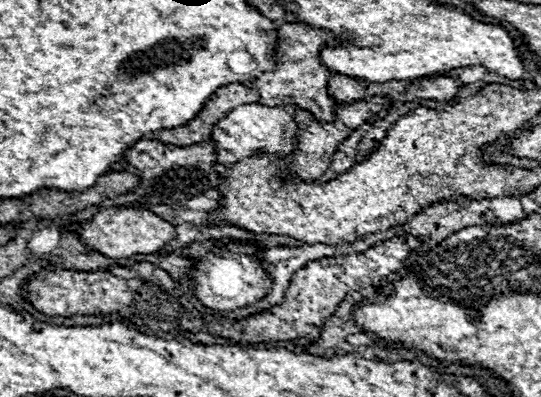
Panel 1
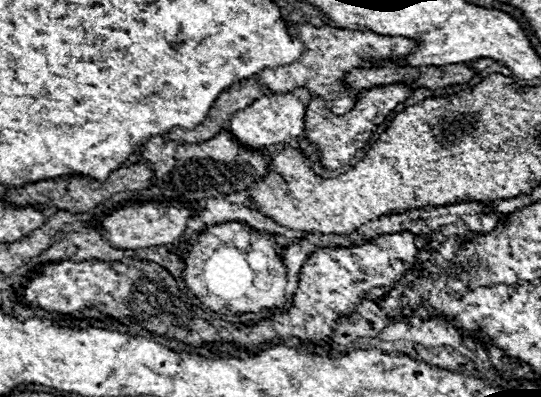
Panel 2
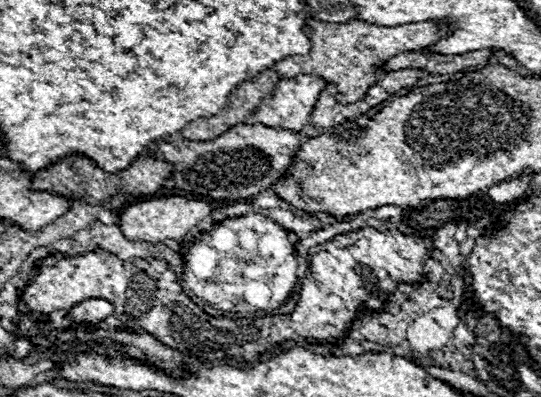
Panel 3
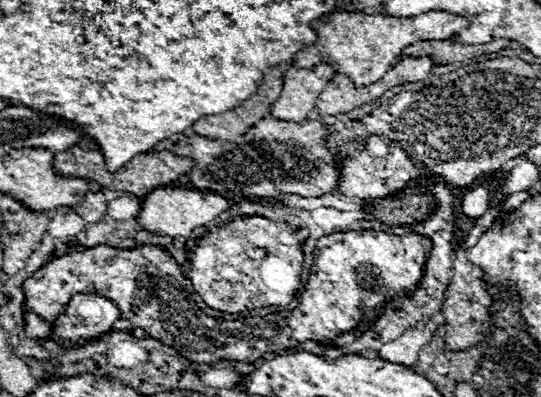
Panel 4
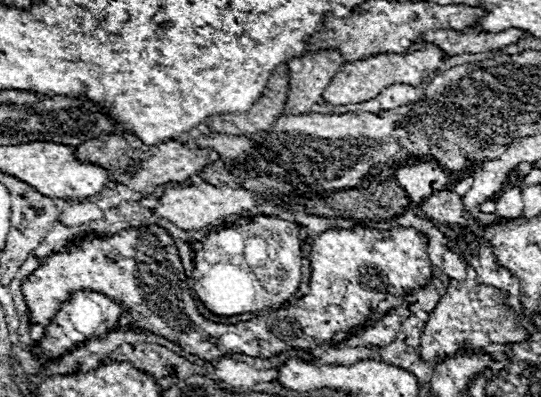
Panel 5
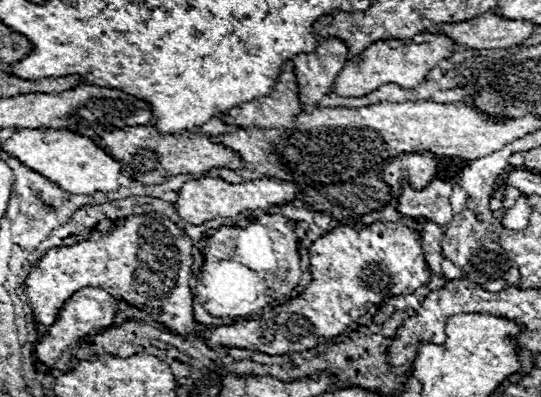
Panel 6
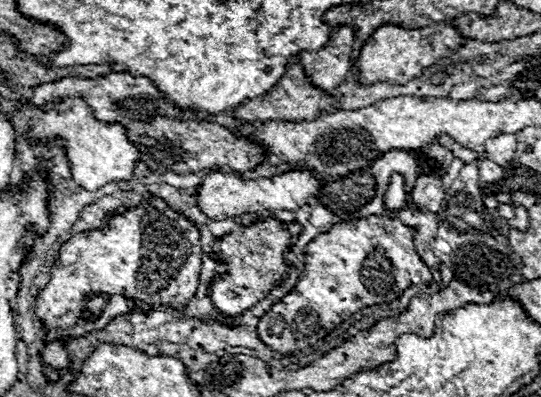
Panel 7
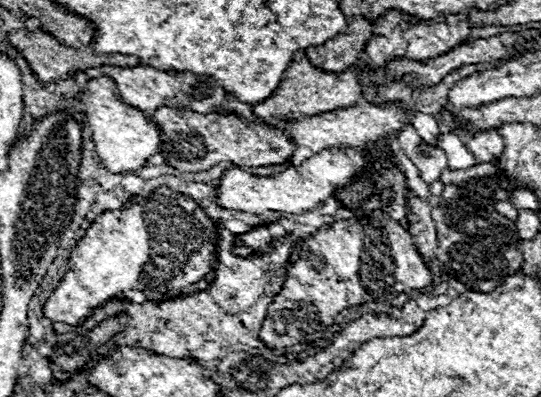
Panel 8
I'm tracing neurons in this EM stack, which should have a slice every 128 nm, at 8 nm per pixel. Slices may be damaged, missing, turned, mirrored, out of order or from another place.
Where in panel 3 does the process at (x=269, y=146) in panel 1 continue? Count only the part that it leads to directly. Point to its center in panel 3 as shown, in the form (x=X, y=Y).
(x=289, y=108)

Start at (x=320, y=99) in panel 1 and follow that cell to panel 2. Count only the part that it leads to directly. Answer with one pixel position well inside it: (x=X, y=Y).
(x=329, y=53)

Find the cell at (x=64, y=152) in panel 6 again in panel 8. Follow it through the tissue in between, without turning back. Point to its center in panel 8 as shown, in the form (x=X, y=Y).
(x=124, y=139)

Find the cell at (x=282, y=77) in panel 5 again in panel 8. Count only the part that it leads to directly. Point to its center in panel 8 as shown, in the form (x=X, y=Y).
(x=304, y=92)

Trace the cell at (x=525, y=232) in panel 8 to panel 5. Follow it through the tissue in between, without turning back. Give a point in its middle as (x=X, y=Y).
(x=535, y=200)

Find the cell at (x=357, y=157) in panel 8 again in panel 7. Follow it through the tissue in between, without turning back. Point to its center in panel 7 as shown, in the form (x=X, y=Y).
(x=220, y=195)

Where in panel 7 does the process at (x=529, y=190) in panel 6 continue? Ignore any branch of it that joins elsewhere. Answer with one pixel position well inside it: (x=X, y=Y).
(x=491, y=173)

